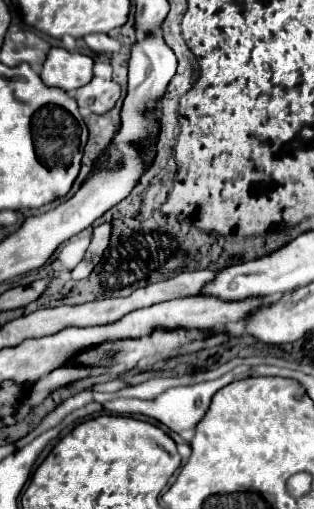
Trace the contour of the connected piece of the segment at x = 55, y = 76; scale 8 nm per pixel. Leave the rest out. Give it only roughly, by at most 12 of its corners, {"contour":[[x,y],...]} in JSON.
{"contour":[[51,48],[47,86],[77,90],[93,78],[93,58]]}

